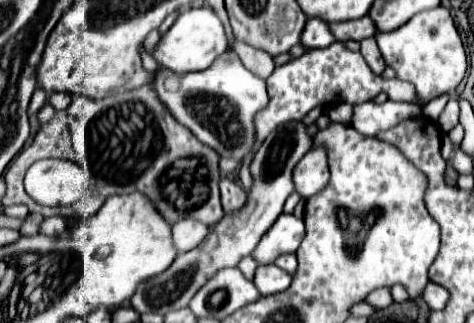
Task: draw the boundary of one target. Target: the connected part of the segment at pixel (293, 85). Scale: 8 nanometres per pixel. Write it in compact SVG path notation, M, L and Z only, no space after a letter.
M335 42L327 48L307 50L303 56L289 60L283 66L277 66L275 72L267 78L269 104L255 116L255 148L275 130L279 124L291 120L303 120L309 110L315 106L331 104L361 104L373 100L379 92L385 90L385 80L373 74L359 52L347 50L341 42Z

